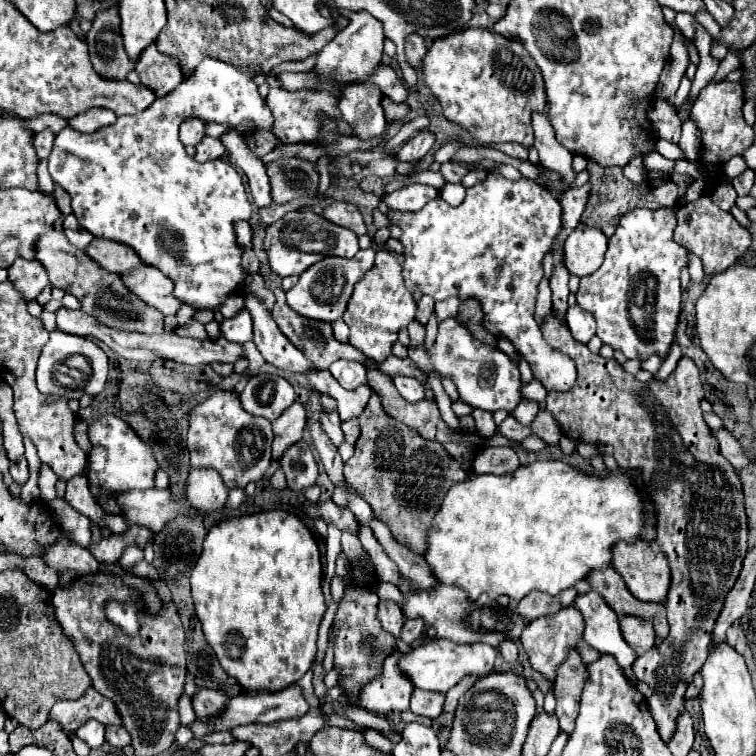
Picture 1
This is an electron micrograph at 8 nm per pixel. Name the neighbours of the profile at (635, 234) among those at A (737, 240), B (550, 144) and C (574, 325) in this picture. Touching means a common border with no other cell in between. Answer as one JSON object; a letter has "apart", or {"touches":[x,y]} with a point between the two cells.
{"A":{"touches":[673,231]},"B":"apart","C":{"touches":[591,316]}}

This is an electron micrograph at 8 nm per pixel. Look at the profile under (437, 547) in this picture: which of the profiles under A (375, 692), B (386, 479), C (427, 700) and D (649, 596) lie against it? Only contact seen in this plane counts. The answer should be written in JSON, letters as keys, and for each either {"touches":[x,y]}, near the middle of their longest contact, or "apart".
{"A":"apart","B":{"touches":[438,512]},"C":"apart","D":{"touches":[618,542]}}

